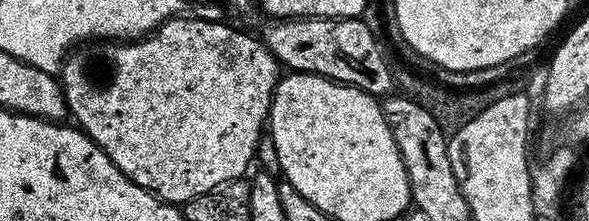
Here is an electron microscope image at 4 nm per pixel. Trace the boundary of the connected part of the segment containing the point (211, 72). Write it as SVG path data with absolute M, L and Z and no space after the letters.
M173 17L160 24L155 31L144 36L139 41L88 41L77 46L65 58L58 78L64 88L64 100L68 106L69 116L75 126L83 131L114 161L114 165L124 176L130 177L136 185L142 186L148 192L173 205L182 205L201 193L209 192L215 185L228 183L241 178L248 165L257 158L256 146L260 143L260 130L265 130L268 121L268 110L272 107L272 94L282 78L281 64L270 53L263 38L247 35L236 27L227 27L224 23L211 23L208 19L184 19Z

